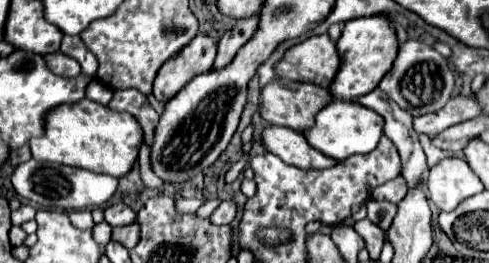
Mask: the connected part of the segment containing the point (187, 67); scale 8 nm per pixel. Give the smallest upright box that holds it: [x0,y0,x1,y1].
[153,33,217,103]

